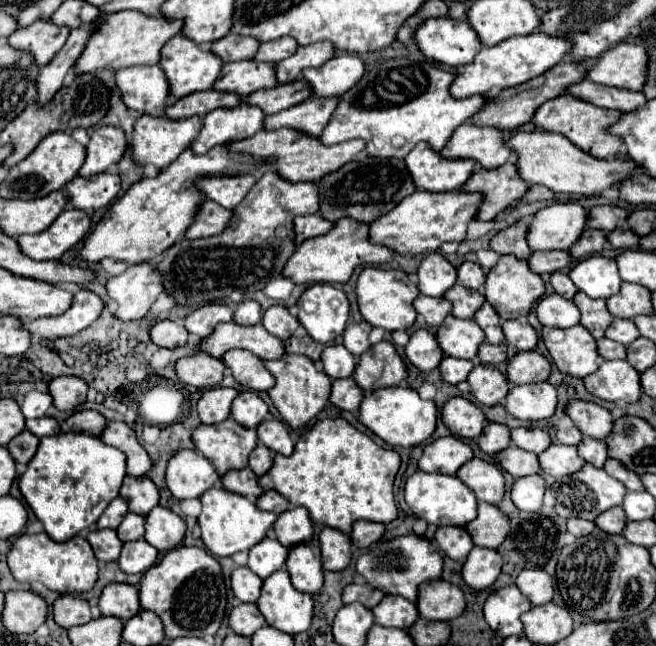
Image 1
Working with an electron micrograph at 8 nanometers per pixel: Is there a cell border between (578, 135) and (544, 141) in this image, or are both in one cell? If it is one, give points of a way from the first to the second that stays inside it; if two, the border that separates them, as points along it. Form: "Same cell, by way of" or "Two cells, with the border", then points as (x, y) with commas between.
Two cells, with the border (543, 131), (562, 134), (574, 146), (577, 146), (580, 150), (594, 158), (611, 159), (615, 156), (620, 156)

